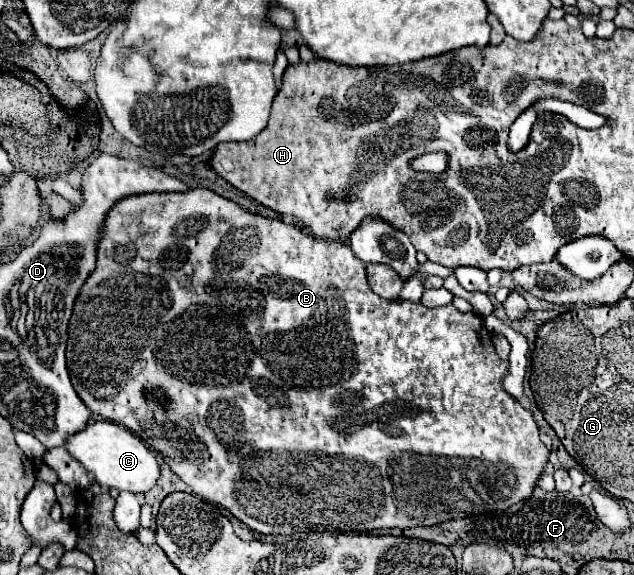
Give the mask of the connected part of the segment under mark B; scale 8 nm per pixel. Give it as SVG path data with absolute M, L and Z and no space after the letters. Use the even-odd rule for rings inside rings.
M193 188L181 194L133 194L133 196L125 196L119 202L115 202L111 206L111 210L107 212L105 220L103 220L103 230L101 230L101 238L97 242L97 266L95 270L89 274L89 278L85 280L85 284L81 286L81 292L73 304L73 314L69 320L69 340L67 340L67 368L71 374L71 382L75 386L75 392L79 394L79 398L85 402L87 408L91 408L95 414L99 414L101 418L109 418L113 422L119 422L123 426L127 426L129 430L135 430L147 444L151 444L161 456L163 460L171 466L171 470L187 484L191 486L191 490L215 504L225 506L227 510L233 512L235 518L239 518L243 524L247 524L249 528L261 532L261 534L297 534L297 532L331 532L331 534L357 534L357 532L371 532L377 528L417 528L417 526L433 526L433 524L441 524L441 522L449 522L449 520L457 520L457 518L469 518L475 514L483 514L483 512L495 512L495 510L505 510L517 502L521 502L523 498L531 496L531 490L537 482L537 478L543 472L543 466L547 462L549 456L549 448L539 440L539 428L531 416L529 410L525 410L513 396L509 396L503 388L501 388L501 378L507 372L507 362L503 362L493 348L491 342L491 334L487 332L483 320L479 316L475 316L473 312L459 312L455 310L451 304L443 306L443 308L435 308L429 310L423 304L415 304L415 302L401 302L401 300L385 300L381 296L377 296L369 284L367 284L367 274L365 274L365 266L363 262L349 250L347 244L343 242L317 242L317 238L313 238L309 232L297 228L297 226L287 226L281 220L271 220L271 218L261 218L255 214L249 214L247 210L243 210L241 206L237 206L231 200L221 198L219 194L207 190L207 188ZM149 386L161 386L167 390L171 404L165 406L157 406L153 402L149 402L143 396L143 388Z

